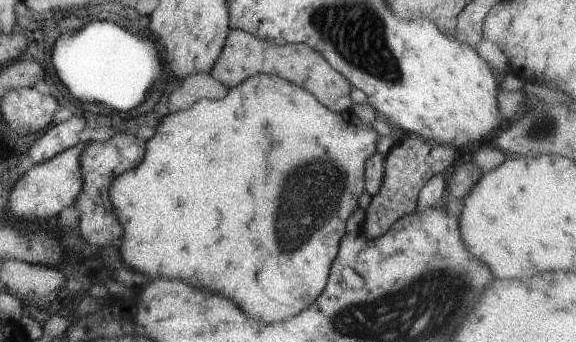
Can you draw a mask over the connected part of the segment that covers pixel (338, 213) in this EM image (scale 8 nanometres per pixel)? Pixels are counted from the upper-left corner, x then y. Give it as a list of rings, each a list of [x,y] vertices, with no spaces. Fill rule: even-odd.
[[[273,75],[249,76],[233,89],[229,89],[227,95],[217,101],[201,98],[187,109],[167,113],[146,141],[141,163],[136,165],[135,169],[120,173],[108,187],[108,200],[111,201],[112,212],[123,227],[119,257],[123,265],[147,277],[181,279],[183,283],[195,285],[199,289],[211,289],[231,299],[245,316],[259,324],[270,324],[293,317],[305,309],[322,292],[326,284],[331,262],[345,233],[345,219],[357,207],[357,196],[364,191],[364,161],[376,150],[375,143],[378,137],[379,134],[373,131],[371,125],[362,124],[350,111],[332,112],[298,85]]]

